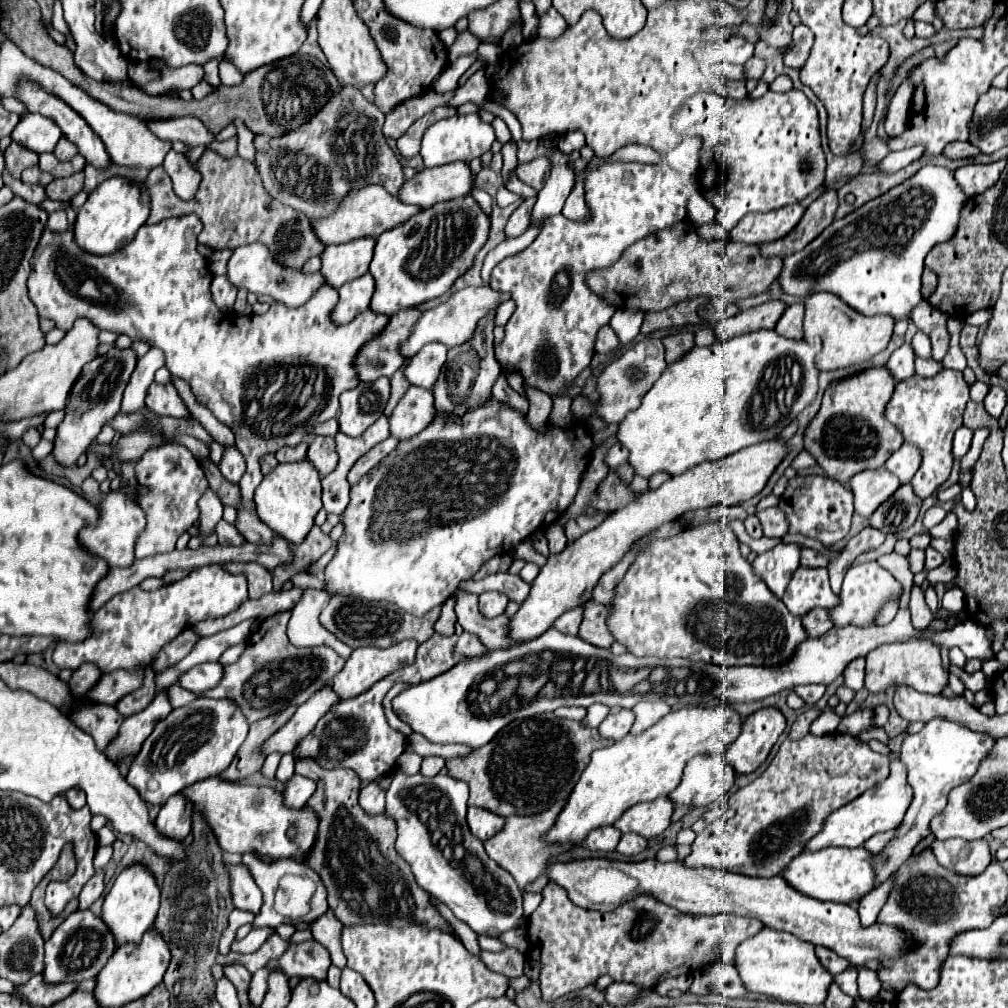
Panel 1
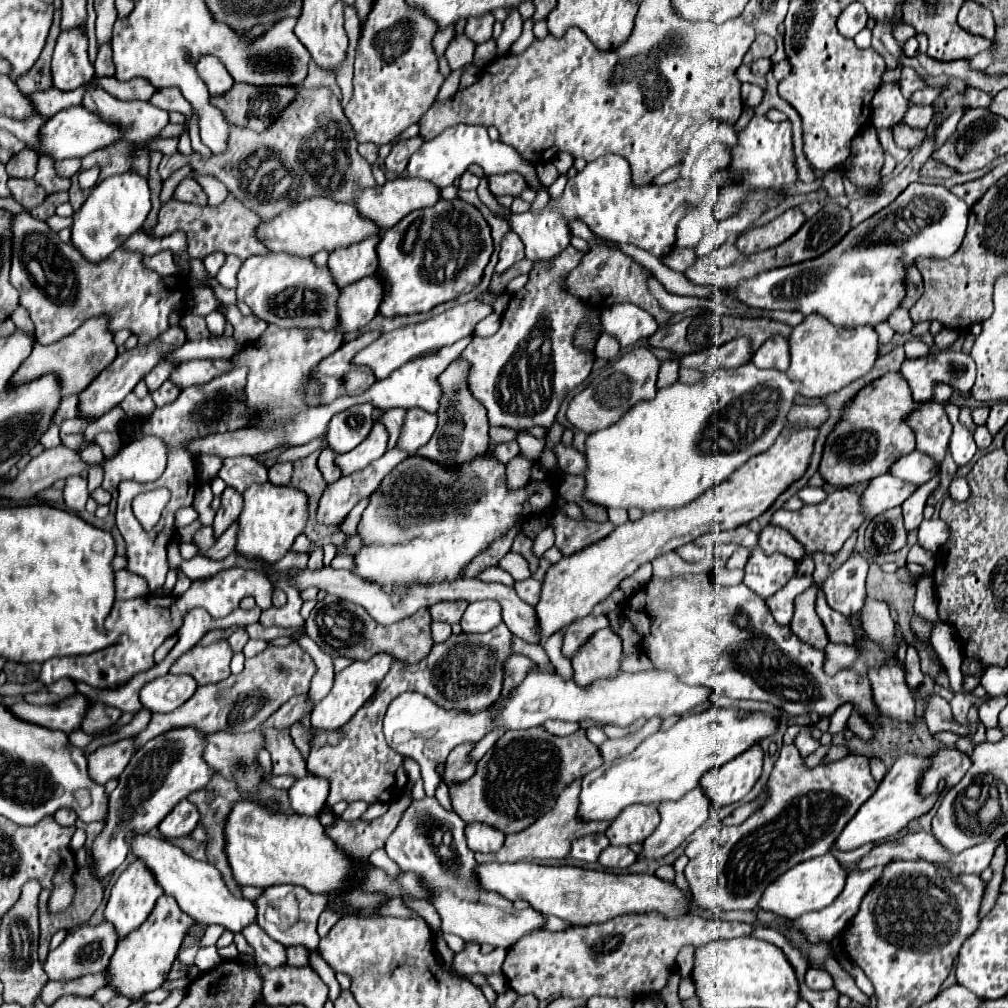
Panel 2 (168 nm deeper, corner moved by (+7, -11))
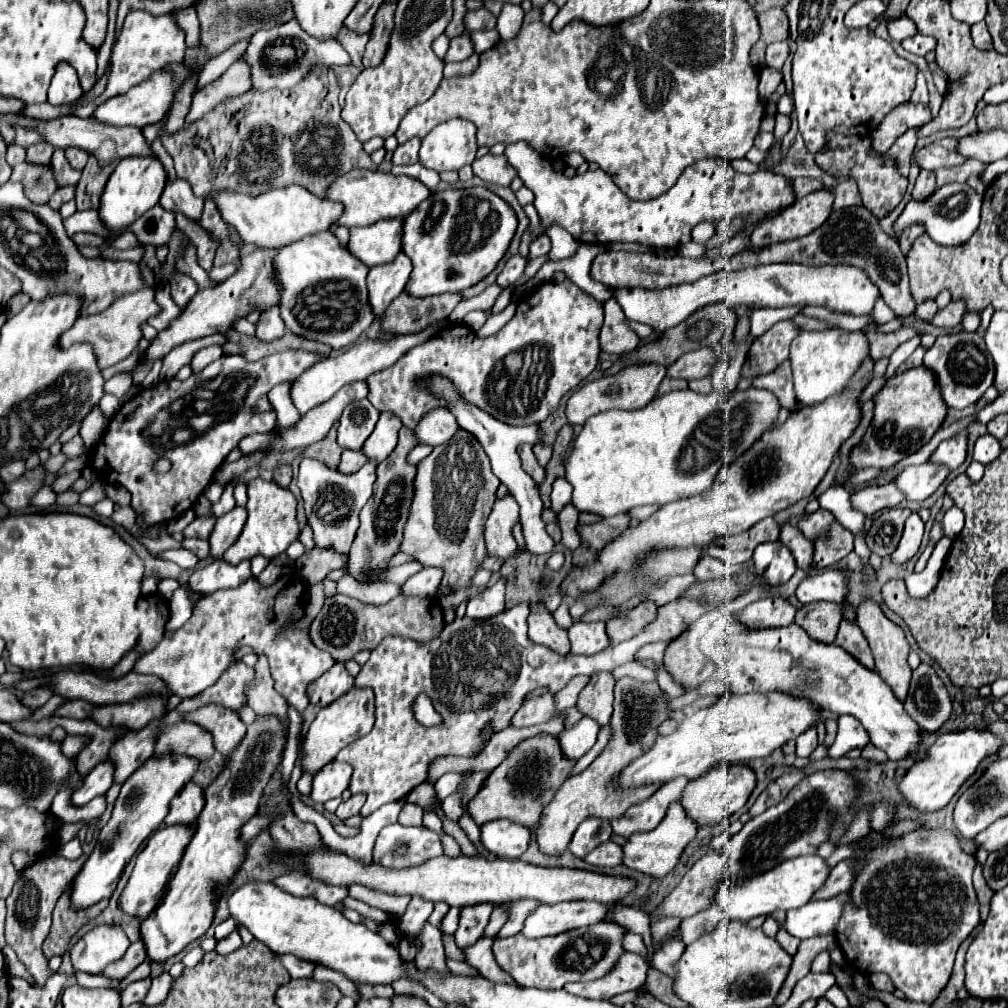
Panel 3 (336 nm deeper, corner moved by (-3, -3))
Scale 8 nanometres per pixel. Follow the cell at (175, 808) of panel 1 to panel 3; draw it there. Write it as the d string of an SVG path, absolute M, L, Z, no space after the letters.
M196 783L184 785L184 789L172 799L172 807L168 817L164 819L166 825L192 825L196 823L200 811L204 809L204 791Z

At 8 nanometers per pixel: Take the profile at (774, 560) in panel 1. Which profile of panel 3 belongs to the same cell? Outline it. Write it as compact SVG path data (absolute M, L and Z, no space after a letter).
M780 541L760 543L754 549L752 559L754 559L758 575L766 579L770 585L786 583L796 571L796 561L792 559L792 553Z

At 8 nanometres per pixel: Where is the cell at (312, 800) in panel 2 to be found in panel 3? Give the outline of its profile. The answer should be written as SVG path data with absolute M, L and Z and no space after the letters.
M330 761L328 765L324 765L312 781L312 801L314 803L326 803L334 797L340 797L344 789L348 789L350 783L350 775L352 775L352 767L348 763L340 763L340 761Z

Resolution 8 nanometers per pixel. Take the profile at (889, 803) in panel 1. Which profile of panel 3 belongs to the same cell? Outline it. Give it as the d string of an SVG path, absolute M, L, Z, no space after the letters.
M968 727L964 731L956 733L944 733L934 741L928 751L912 763L912 767L906 771L906 775L898 781L898 793L904 797L904 801L920 811L920 813L930 813L942 809L954 793L960 789L960 785L976 771L978 763L988 757L996 755L998 747L1004 741L994 737L988 729L978 729L978 727Z

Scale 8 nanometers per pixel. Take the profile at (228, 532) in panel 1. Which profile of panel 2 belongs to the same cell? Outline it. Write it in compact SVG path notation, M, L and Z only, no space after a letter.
M202 527L200 531L196 531L196 533L194 533L194 537L192 537L192 543L196 543L196 547L198 547L200 551L206 551L206 549L210 549L210 547L214 545L212 527Z

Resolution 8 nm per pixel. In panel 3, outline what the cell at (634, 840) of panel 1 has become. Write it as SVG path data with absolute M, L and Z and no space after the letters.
M608 841L600 847L596 847L588 857L584 857L588 863L592 865L600 865L600 867L614 867L614 865L620 865L622 859L624 859L624 849L614 843L614 841Z

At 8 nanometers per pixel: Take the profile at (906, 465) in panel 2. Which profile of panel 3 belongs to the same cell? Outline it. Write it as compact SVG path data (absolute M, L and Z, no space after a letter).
M966 431L958 433L956 437L952 437L948 441L942 441L938 445L938 449L930 455L928 461L944 465L952 471L952 469L960 467L964 459L966 459Z

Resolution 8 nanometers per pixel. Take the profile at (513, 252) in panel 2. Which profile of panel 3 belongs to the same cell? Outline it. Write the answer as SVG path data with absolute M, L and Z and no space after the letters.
M512 255L512 259L506 261L502 273L498 275L496 283L500 287L508 287L508 285L514 285L522 275L524 275L524 269L528 267L528 259L524 259L522 255Z

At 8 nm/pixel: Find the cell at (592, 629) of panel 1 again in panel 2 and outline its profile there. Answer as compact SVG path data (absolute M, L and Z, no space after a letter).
M600 629L572 659L574 681L580 687L590 687L598 679L612 679L620 671L622 639L606 629Z

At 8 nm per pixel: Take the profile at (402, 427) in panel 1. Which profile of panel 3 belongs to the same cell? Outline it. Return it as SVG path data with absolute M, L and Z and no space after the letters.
M438 407L438 409L428 411L420 419L420 423L414 429L414 435L416 435L418 443L436 447L440 443L446 443L456 433L456 429L458 429L456 417L448 409Z

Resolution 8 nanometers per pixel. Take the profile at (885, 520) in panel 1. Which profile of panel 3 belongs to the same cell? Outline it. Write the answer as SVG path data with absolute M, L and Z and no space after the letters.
M896 507L896 509L888 509L884 511L870 527L868 535L866 535L866 545L870 547L872 553L880 555L882 559L886 559L888 555L892 555L902 539L902 531L904 531L904 521L908 519L912 511L908 507Z

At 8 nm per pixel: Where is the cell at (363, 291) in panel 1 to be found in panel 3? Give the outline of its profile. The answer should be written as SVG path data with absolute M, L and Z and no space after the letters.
M398 253L398 257L388 265L372 267L368 273L368 301L372 307L372 313L380 317L388 305L404 291L404 285L412 273L412 263L404 253Z

